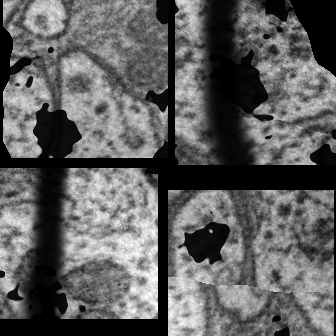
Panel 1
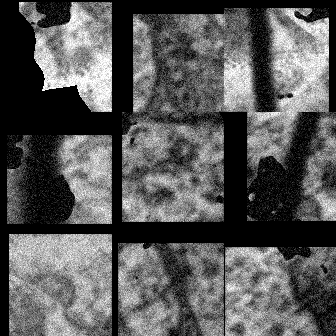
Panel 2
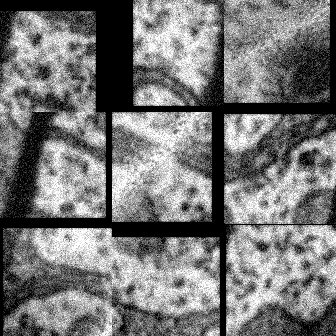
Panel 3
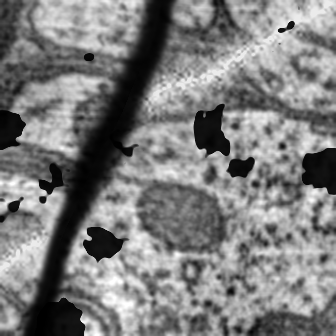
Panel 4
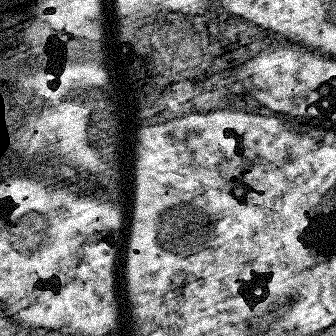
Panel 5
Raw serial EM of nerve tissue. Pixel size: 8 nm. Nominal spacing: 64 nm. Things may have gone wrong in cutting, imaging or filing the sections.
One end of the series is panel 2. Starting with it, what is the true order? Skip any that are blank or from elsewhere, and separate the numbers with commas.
2, 5, 1, 4, 3

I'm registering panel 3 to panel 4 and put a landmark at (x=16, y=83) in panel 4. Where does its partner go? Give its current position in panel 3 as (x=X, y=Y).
(x=15, y=306)

